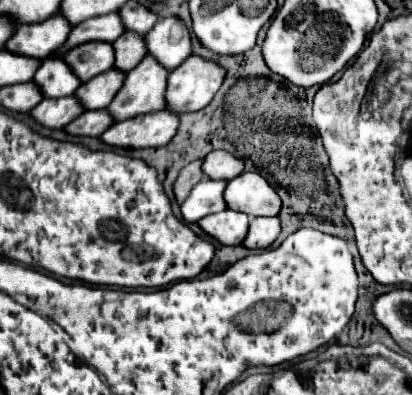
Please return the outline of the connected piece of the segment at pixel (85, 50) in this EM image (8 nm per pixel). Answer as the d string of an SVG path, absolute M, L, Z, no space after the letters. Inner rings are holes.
M84 43L76 49L70 49L64 55L66 65L72 69L72 73L86 83L88 79L112 69L112 45L108 43Z

